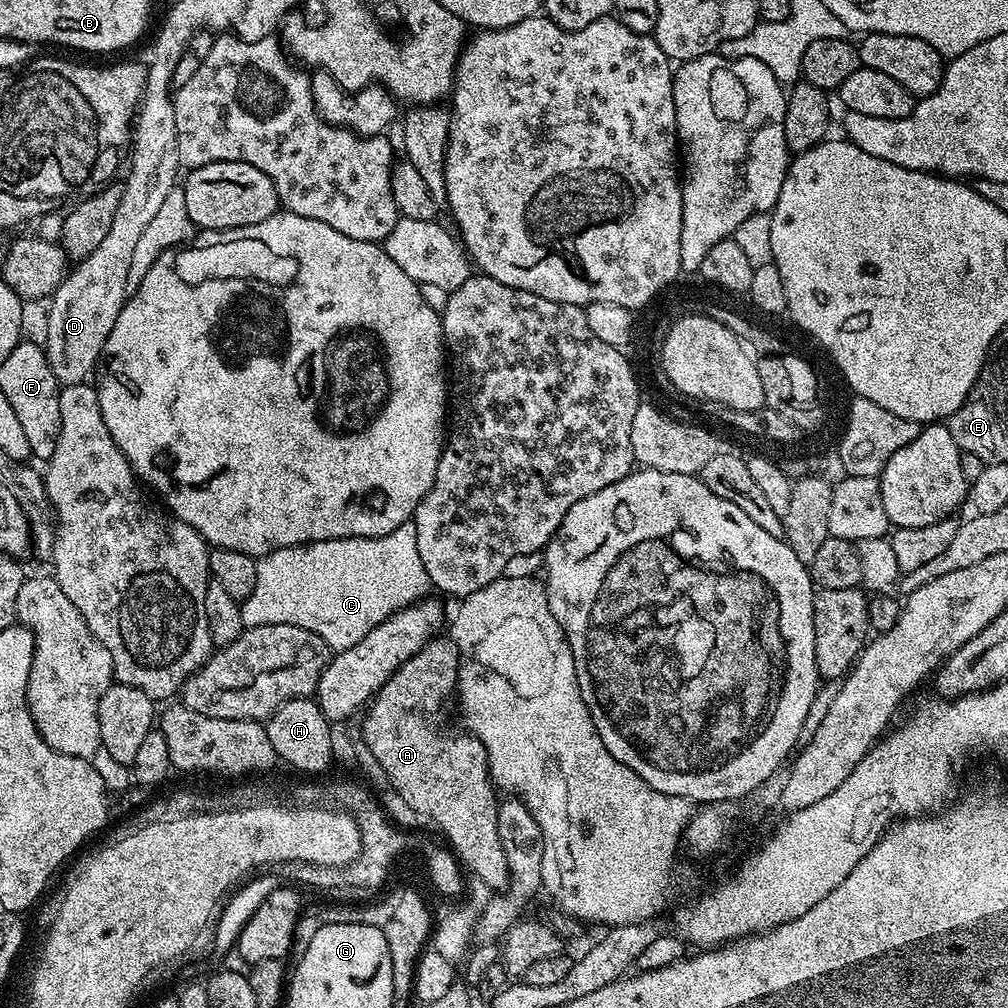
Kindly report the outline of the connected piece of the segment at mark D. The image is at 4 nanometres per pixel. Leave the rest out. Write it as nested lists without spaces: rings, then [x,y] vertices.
[[[176,3],[169,5],[164,16],[145,63],[146,86],[134,118],[130,144],[132,165],[128,168],[128,177],[122,180],[122,198],[118,202],[118,210],[114,210],[114,222],[94,254],[79,261],[69,271],[47,305],[48,329],[44,332],[42,347],[50,362],[50,370],[54,370],[54,378],[61,386],[85,383],[88,375],[97,371],[104,355],[106,338],[110,338],[110,330],[114,330],[114,322],[118,322],[118,314],[124,309],[124,301],[130,292],[128,278],[138,238],[161,209],[167,194],[178,184],[176,171],[181,171],[182,165],[178,158],[172,80],[182,54],[187,51],[196,32],[192,24],[188,24],[188,16],[176,16]]]

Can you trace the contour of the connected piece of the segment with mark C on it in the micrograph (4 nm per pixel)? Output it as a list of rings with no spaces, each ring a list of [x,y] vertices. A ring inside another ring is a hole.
[[[412,522],[398,526],[398,530],[378,538],[355,536],[345,540],[319,540],[317,544],[283,548],[259,557],[256,565],[258,582],[254,582],[254,594],[250,594],[250,598],[246,598],[240,605],[245,628],[271,624],[302,626],[302,630],[310,630],[322,637],[333,653],[362,642],[362,638],[366,638],[374,626],[386,622],[386,618],[427,597],[430,592],[428,575],[422,566],[422,558],[418,558],[418,538],[415,523]]]

